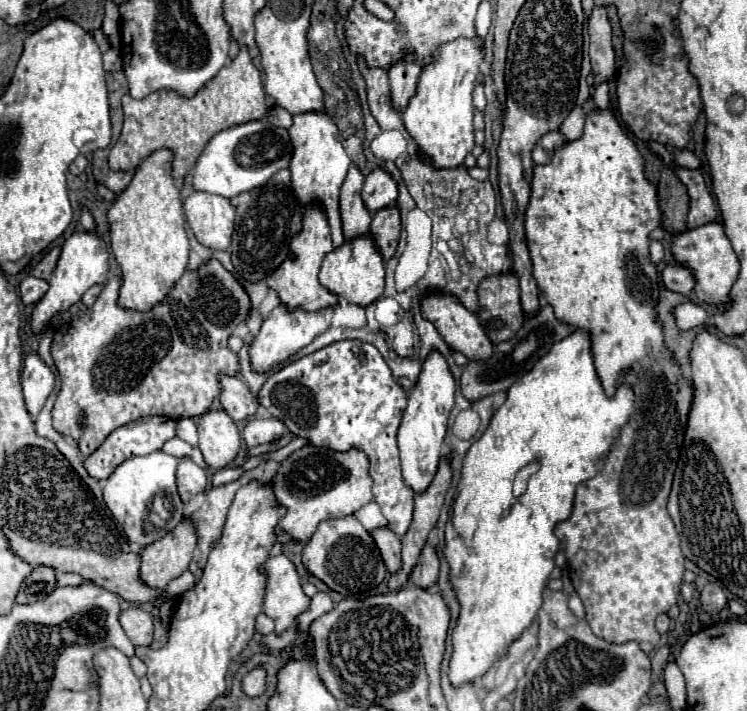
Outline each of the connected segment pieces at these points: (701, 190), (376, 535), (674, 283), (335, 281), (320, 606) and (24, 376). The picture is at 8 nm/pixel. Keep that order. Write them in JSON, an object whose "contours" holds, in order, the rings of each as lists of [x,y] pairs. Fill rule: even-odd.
{"contours":[[[[675,167],[679,179],[687,185],[689,197],[691,197],[691,207],[689,207],[689,219],[687,227],[695,229],[701,225],[707,225],[717,219],[717,205],[703,181],[703,175],[695,169],[681,169]]],[[[379,529],[371,531],[371,537],[375,539],[381,557],[385,561],[387,571],[393,575],[401,569],[401,539],[391,529]]],[[[679,263],[667,265],[661,271],[661,281],[669,291],[681,293],[681,295],[689,295],[695,287],[695,277],[691,275],[691,271]]],[[[369,233],[357,235],[353,239],[345,239],[343,245],[335,247],[325,255],[319,281],[325,287],[331,287],[335,295],[347,299],[349,303],[357,303],[361,307],[373,303],[383,293],[383,285],[385,285],[385,265],[375,239]]],[[[315,593],[313,595],[313,599],[311,599],[311,607],[299,617],[299,629],[301,631],[307,631],[307,627],[315,621],[315,619],[319,619],[321,615],[325,615],[325,613],[329,613],[331,609],[333,609],[335,605],[333,605],[333,599],[327,595],[327,593]]],[[[39,353],[27,355],[21,371],[21,385],[27,411],[35,417],[43,409],[49,393],[55,387],[55,373],[45,365]]]]}

